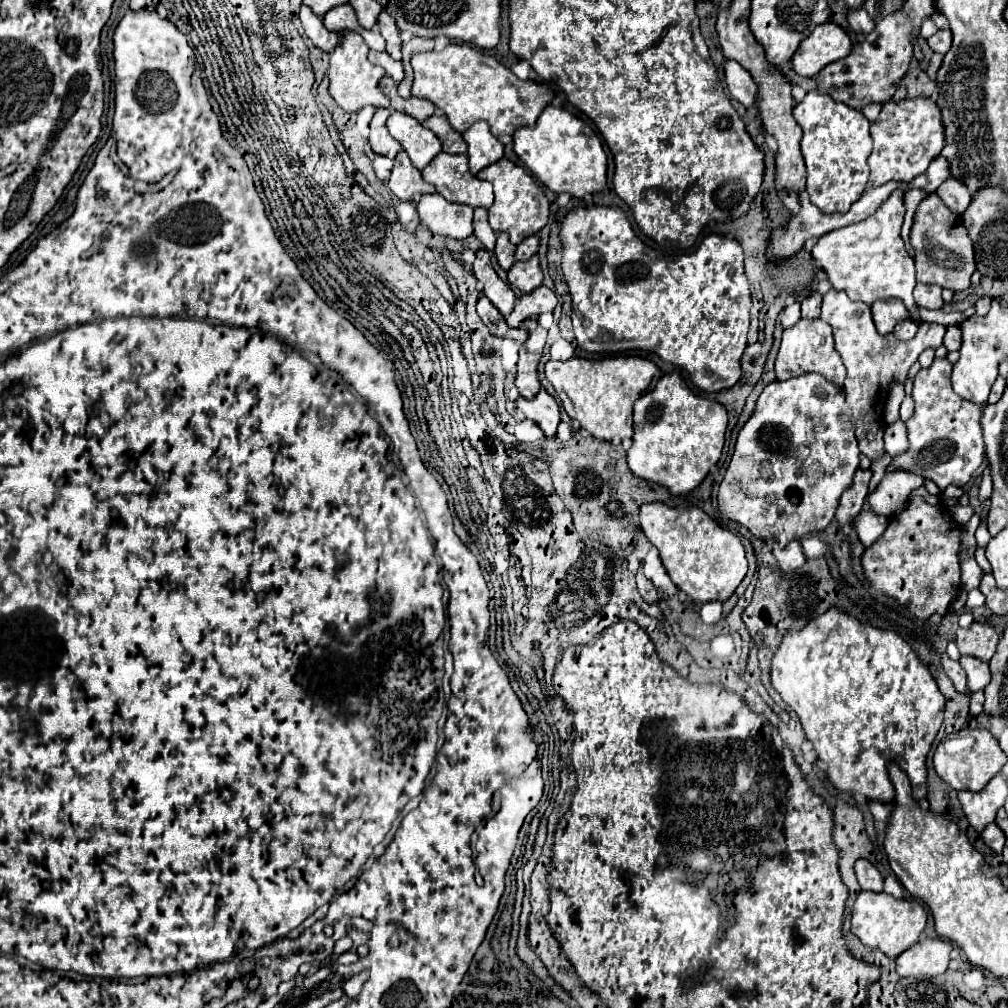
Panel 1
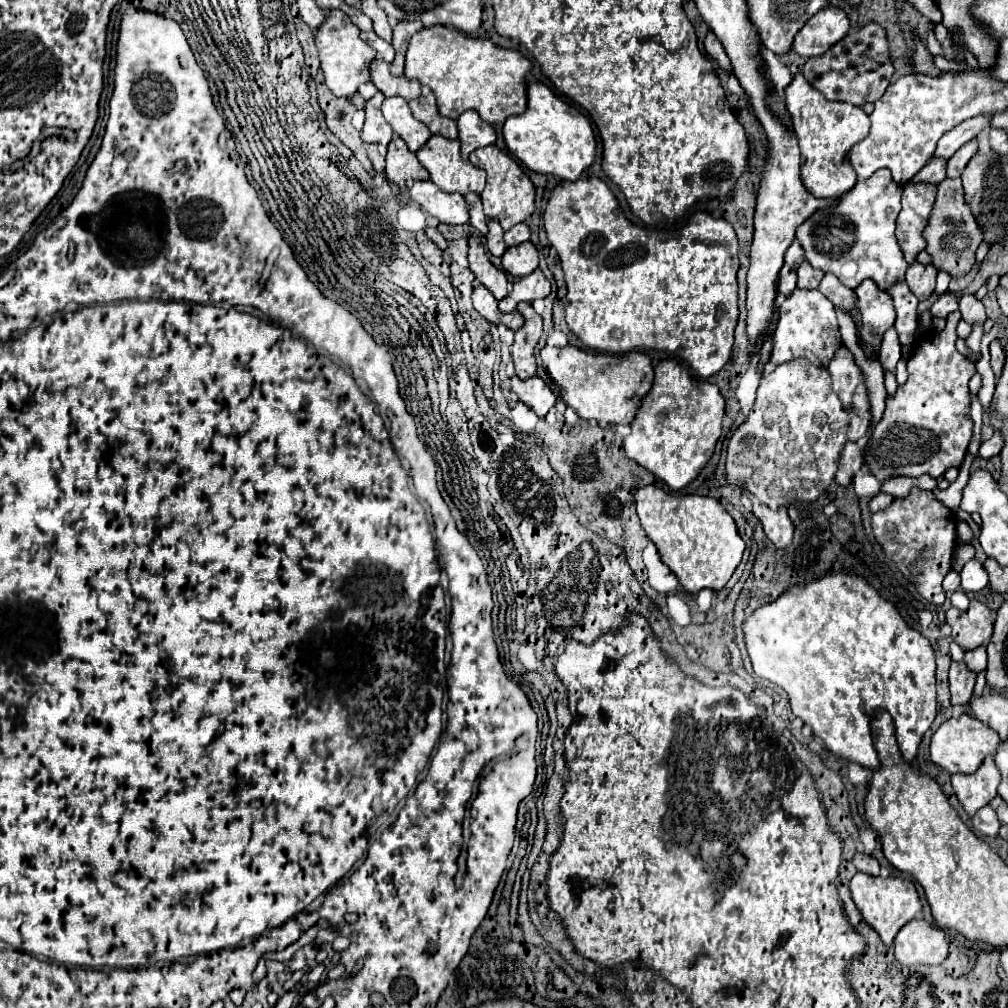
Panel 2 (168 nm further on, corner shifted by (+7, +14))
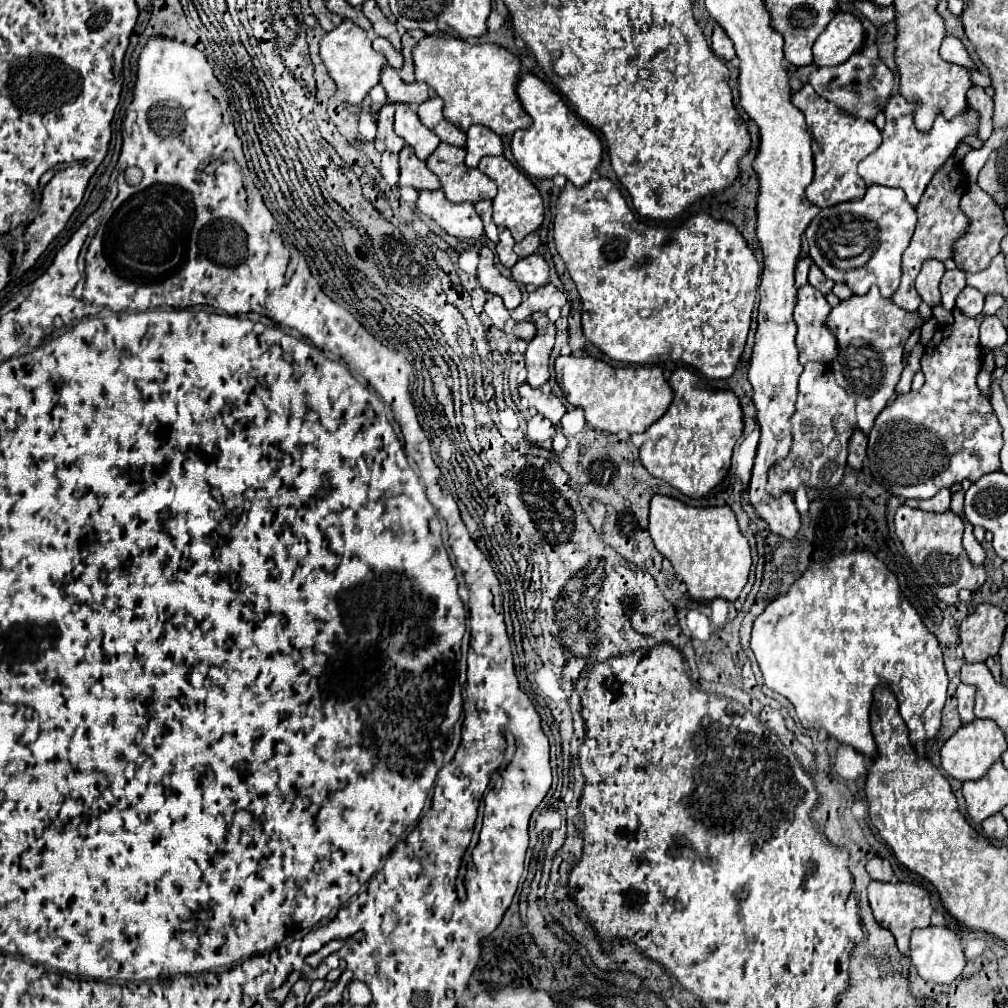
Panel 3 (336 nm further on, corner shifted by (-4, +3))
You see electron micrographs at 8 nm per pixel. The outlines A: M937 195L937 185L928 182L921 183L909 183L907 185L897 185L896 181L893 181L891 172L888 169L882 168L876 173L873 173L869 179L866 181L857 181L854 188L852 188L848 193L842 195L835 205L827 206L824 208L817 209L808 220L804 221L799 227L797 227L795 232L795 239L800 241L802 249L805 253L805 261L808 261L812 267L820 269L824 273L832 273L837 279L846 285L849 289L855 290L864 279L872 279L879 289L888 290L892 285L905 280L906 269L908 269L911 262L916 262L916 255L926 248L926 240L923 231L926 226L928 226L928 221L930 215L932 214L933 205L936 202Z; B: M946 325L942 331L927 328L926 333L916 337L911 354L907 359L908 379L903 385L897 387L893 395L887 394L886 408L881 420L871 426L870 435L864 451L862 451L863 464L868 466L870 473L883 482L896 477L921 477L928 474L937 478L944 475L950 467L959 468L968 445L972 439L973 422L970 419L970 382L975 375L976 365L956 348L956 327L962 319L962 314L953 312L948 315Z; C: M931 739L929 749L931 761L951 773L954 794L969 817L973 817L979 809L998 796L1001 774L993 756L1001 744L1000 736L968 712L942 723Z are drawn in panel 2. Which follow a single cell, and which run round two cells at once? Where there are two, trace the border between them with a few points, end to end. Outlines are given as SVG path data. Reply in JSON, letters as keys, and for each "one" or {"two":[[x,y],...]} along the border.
{"A":{"two":[[903,186],[900,195],[900,210],[895,220],[894,235],[901,253],[909,263]]},"B":"one","C":{"two":[[992,756],[986,756],[971,772],[954,773],[951,775]]}}

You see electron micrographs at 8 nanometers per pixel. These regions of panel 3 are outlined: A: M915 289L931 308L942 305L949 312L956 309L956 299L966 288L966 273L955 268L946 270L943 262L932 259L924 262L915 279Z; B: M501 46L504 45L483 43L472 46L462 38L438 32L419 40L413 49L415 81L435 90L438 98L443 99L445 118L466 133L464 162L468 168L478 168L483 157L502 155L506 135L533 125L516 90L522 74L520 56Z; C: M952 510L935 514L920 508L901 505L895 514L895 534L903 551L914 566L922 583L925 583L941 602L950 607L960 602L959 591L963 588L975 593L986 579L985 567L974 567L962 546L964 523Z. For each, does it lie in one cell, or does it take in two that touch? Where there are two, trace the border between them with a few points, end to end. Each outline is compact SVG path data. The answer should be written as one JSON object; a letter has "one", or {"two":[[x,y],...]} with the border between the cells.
{"A":{"two":[[946,270],[939,283],[941,304]]},"B":{"two":[[466,133],[474,123],[482,123],[503,138]]},"C":"one"}

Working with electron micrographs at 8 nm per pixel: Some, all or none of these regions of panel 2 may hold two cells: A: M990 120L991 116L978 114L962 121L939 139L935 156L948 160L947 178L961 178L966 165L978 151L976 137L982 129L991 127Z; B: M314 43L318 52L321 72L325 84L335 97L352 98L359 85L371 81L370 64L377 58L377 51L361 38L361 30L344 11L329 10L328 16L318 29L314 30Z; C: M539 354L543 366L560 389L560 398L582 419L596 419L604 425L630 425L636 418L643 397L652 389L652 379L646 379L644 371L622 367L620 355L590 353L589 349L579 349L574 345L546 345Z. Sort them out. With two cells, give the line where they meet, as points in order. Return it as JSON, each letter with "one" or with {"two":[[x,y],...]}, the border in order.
{"A":{"two":[[975,138],[971,138],[962,144],[946,159]]},"B":"one","C":"one"}

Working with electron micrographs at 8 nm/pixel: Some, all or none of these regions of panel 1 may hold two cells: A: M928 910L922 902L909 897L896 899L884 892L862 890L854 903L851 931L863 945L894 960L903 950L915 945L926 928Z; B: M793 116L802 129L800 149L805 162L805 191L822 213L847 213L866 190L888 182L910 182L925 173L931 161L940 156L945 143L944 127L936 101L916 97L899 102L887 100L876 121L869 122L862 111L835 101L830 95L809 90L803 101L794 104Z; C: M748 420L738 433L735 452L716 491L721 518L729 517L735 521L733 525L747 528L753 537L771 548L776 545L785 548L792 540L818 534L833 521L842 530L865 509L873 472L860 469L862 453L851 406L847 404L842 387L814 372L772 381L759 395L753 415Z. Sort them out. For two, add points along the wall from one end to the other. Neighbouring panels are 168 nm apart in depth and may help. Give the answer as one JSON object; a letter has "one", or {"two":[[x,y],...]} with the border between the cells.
{"A":"one","B":{"two":[[870,122],[869,133],[872,148],[866,159],[868,170],[866,189]]},"C":{"two":[[859,467],[854,473],[852,484],[840,496],[833,520]]}}

